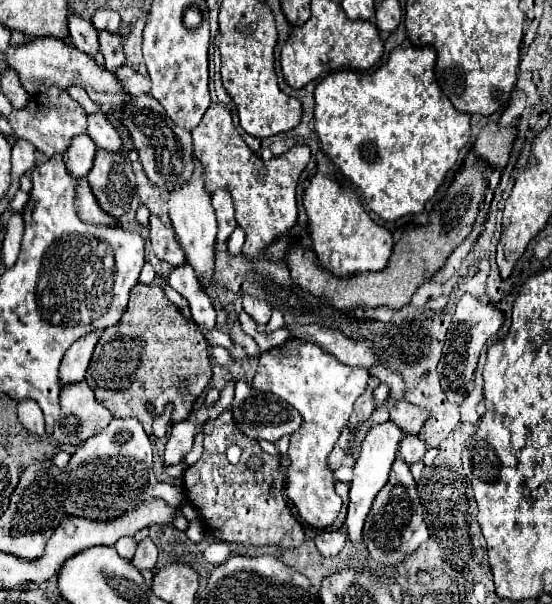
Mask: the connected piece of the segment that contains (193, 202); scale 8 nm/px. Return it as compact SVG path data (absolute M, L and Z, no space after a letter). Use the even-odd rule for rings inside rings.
M194 159L194 163L196 165L194 165L192 179L188 183L184 183L182 189L168 193L168 215L172 219L176 237L180 239L180 245L186 253L188 263L198 271L198 279L206 287L212 277L212 269L214 269L216 217L214 217L214 209L212 209L212 201L210 201L212 195L206 191L206 183L204 183L204 167L200 165L198 159Z

